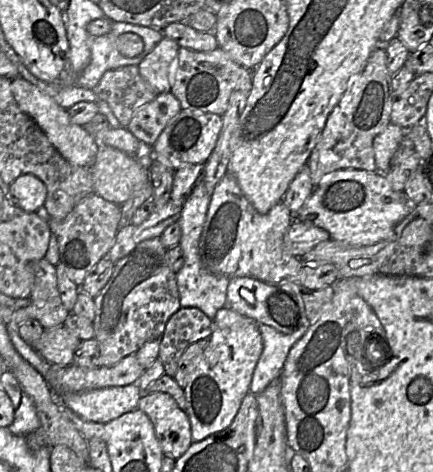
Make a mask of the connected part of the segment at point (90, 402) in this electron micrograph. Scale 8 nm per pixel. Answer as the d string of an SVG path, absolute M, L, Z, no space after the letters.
M132 383L77 393L65 392L60 400L84 420L105 424L137 409L141 397L141 389Z

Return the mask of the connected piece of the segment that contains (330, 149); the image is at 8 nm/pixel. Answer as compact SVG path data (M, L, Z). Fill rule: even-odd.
M381 44L372 51L361 71L354 77L329 114L325 127L307 160L306 166L309 168L314 187L324 175L336 170L377 171L373 141L391 123L390 78L385 44Z

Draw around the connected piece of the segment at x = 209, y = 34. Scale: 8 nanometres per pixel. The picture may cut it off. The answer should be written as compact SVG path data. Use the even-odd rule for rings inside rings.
M174 22L161 30L164 37L172 39L180 47L195 51L212 51L219 47L213 31L202 32L188 26L185 22Z

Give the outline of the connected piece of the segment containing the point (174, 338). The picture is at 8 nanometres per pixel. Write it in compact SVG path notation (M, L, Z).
M180 307L168 320L161 336L159 359L165 373L174 378L178 361L185 350L194 342L209 338L214 323L196 307Z

